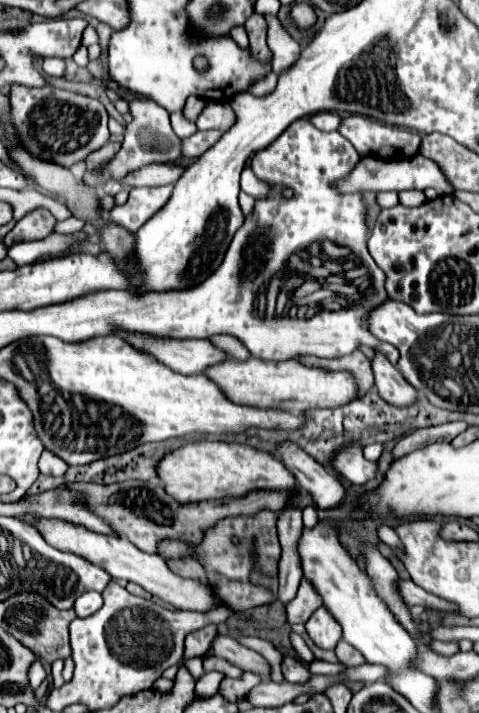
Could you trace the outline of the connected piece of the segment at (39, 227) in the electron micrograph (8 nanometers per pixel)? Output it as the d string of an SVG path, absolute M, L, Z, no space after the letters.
M36 208L28 212L20 222L16 222L14 230L6 234L4 244L10 248L12 244L18 242L28 242L28 240L44 240L54 232L56 218L50 214L46 208Z

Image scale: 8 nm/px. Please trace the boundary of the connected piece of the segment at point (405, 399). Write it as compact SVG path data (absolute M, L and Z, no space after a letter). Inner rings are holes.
M376 354L372 360L374 370L374 386L382 400L396 408L408 408L418 400L418 392L404 380L398 368L382 354Z

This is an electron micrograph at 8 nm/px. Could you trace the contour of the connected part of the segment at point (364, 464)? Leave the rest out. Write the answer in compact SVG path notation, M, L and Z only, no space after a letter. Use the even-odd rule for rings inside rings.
M356 444L340 450L334 456L334 470L344 476L346 480L350 480L352 484L366 484L368 480L372 480L378 472L378 464L370 464L364 456L362 456L362 448L358 448Z

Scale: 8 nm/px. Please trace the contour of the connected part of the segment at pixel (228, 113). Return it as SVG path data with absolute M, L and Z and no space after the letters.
M208 100L202 114L198 116L196 120L196 126L198 130L210 130L210 128L216 128L216 130L222 130L226 132L232 124L234 124L234 112L230 108L228 102L214 102L214 100Z

